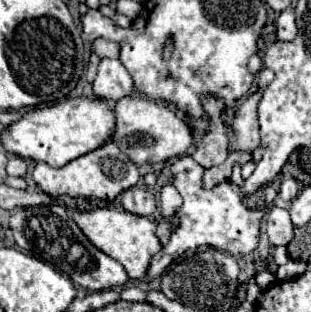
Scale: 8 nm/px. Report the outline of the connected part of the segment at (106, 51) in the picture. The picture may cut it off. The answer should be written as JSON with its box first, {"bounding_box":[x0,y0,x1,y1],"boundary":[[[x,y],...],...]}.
{"bounding_box":[93,38,119,58],"boundary":[[[97,38],[93,42],[93,52],[99,56],[99,58],[117,58],[119,56],[119,48],[117,44],[105,40],[105,38]]]}

